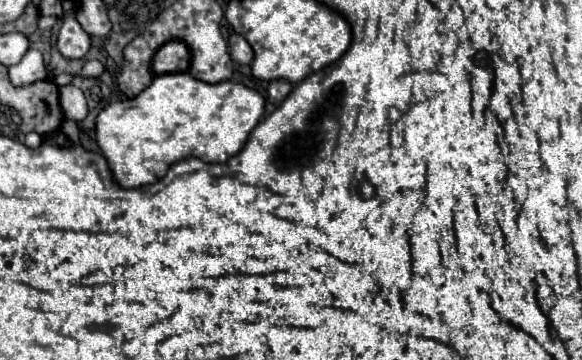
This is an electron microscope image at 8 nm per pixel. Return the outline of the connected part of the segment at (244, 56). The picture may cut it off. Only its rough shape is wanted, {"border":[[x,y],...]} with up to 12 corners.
{"border":[[242,35],[228,39],[230,55],[240,65],[250,65],[254,51]]}

